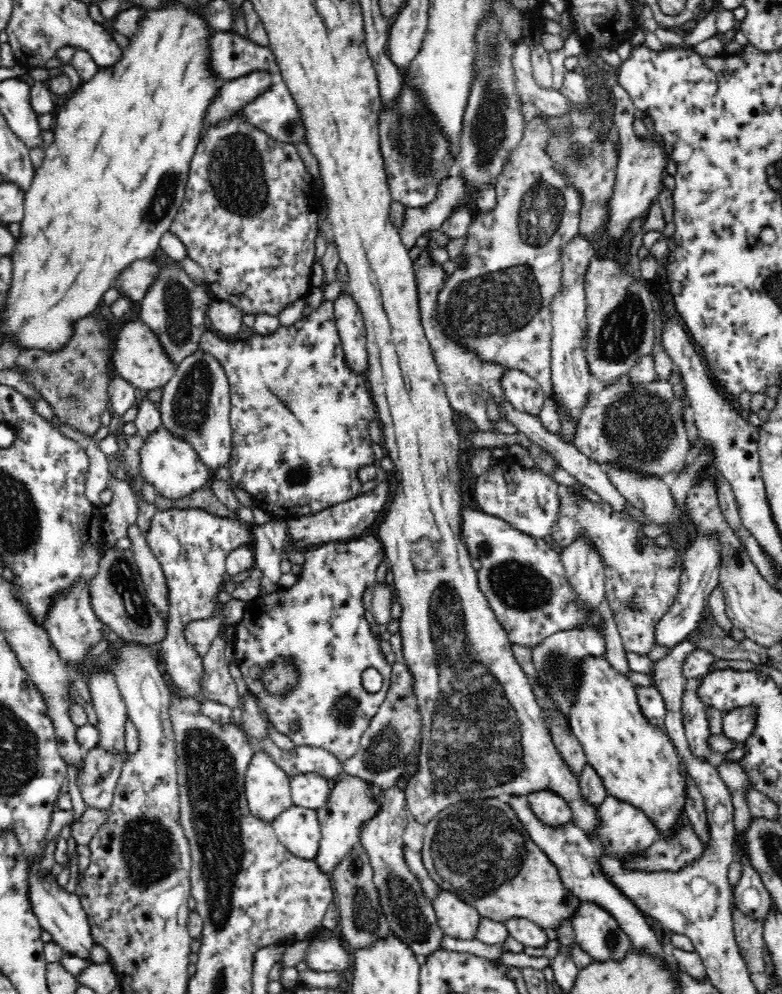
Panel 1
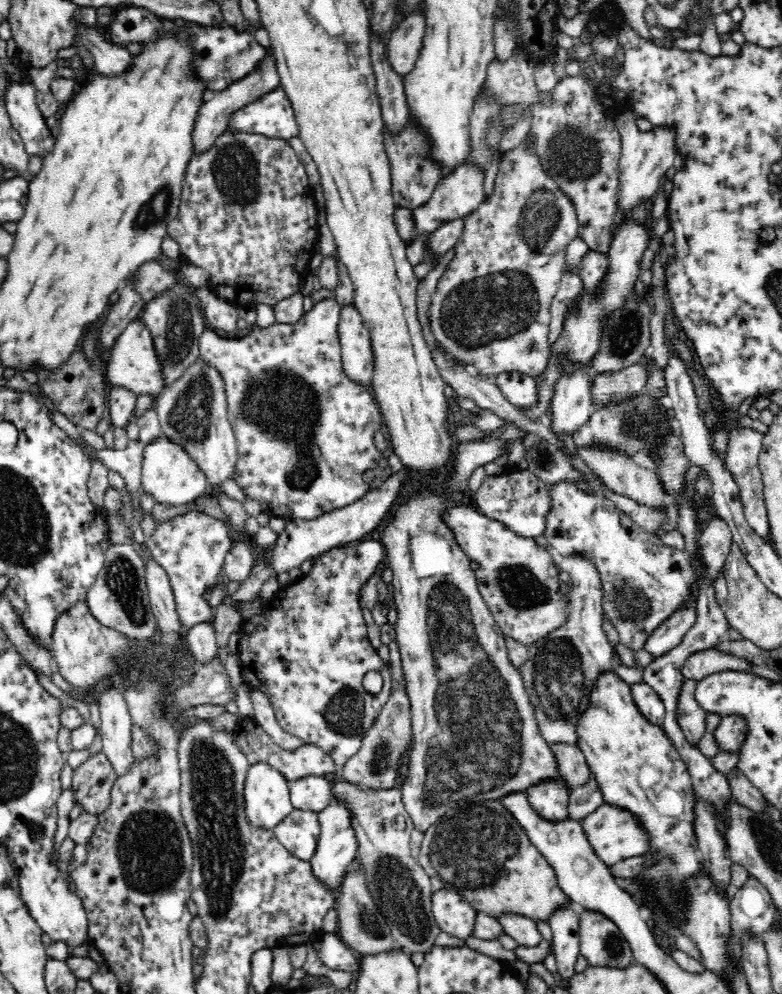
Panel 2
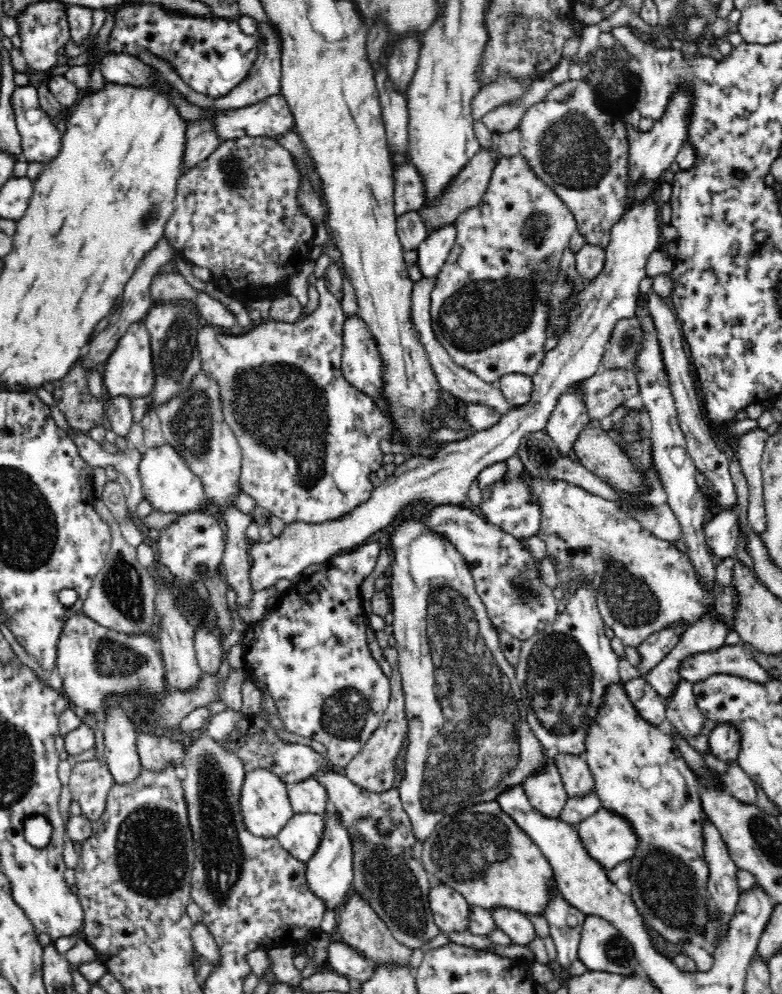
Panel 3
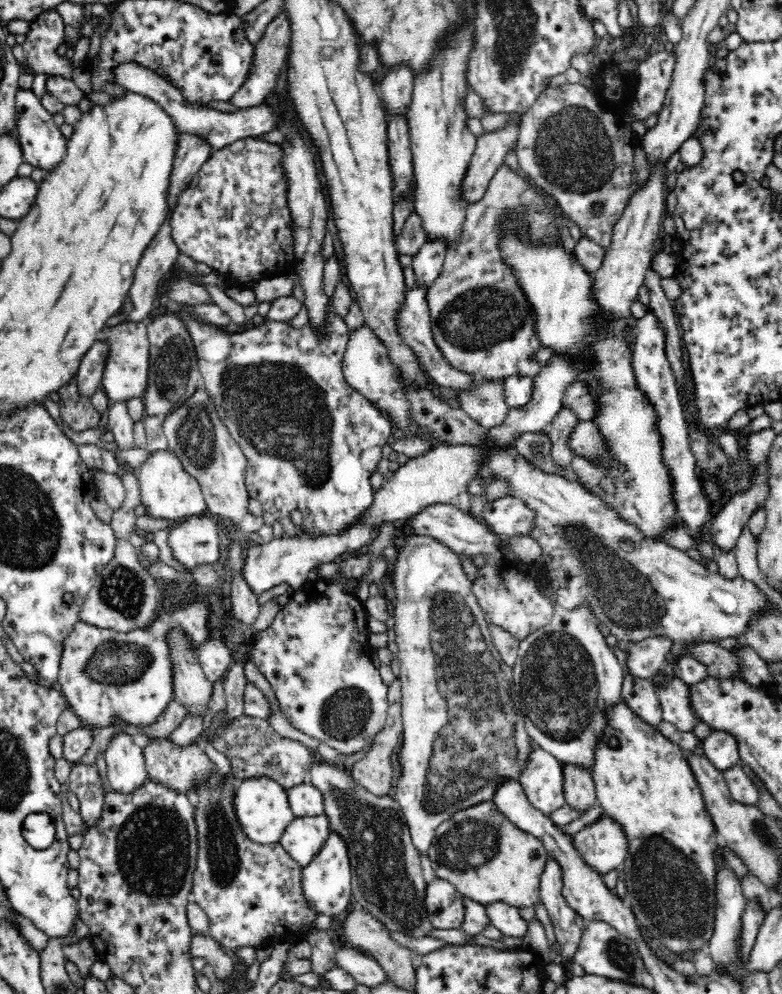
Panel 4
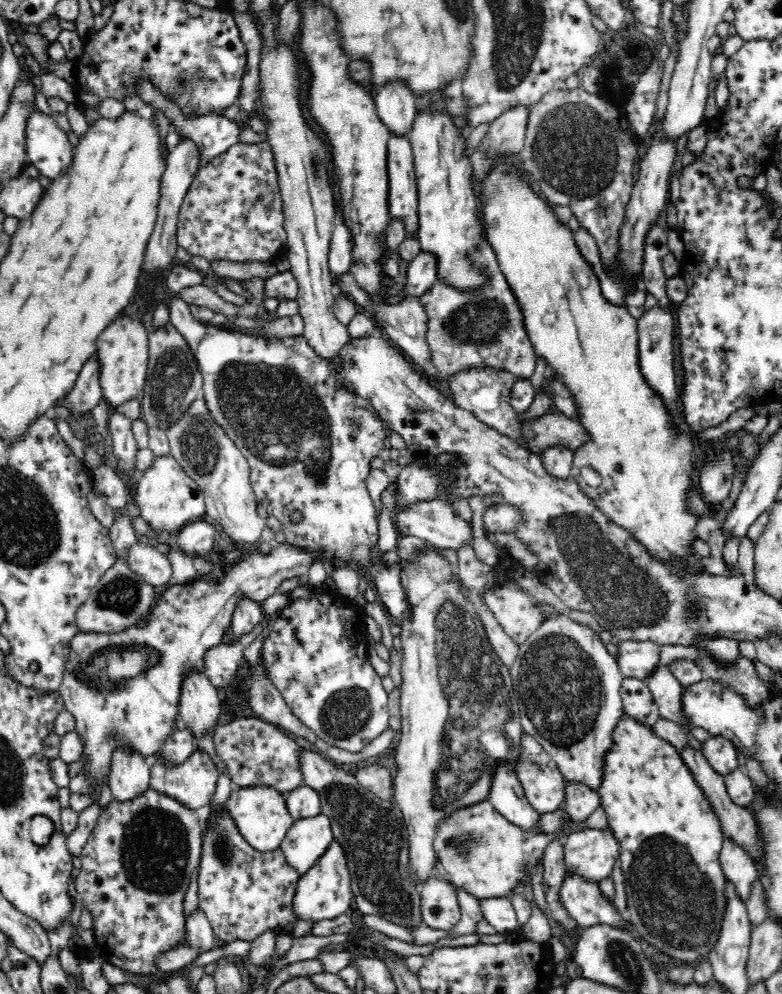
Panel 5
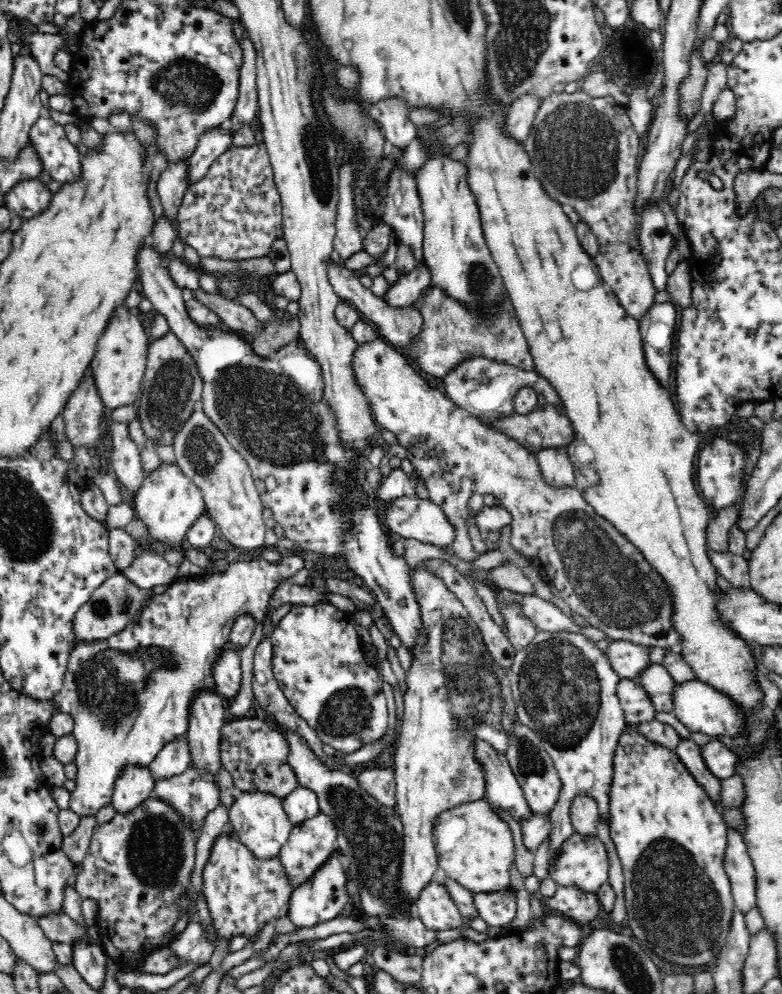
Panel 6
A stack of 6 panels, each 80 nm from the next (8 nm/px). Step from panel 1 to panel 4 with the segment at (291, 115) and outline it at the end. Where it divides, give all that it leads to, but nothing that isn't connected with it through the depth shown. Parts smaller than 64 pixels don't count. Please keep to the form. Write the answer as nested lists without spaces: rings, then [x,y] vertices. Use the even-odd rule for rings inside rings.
[[[120,61],[114,65],[111,68],[111,78],[114,83],[120,84],[132,92],[156,100],[172,116],[180,134],[184,134],[184,132],[200,134],[213,145],[215,150],[222,150],[224,146],[230,146],[242,138],[262,136],[273,130],[282,131],[282,126],[285,124],[284,111],[281,111],[280,103],[276,103],[274,99],[260,103],[258,106],[234,110],[234,112],[220,112],[210,106],[189,102],[178,87],[174,87],[154,69],[136,61]]]

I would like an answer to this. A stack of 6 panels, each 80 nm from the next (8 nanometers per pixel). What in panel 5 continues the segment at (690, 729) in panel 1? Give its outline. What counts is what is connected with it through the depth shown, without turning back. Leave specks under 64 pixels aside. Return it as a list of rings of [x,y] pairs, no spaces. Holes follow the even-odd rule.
[[[661,665],[645,680],[658,704],[661,719],[670,720],[682,728],[690,728],[690,720],[682,705],[685,686],[682,686],[672,671],[667,666]]]

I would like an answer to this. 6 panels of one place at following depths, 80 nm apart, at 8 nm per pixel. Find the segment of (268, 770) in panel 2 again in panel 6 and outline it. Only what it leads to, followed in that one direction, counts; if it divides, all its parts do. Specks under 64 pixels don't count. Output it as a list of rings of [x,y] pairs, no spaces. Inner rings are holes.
[[[270,790],[237,791],[234,802],[230,804],[229,822],[234,826],[240,841],[256,854],[258,858],[278,856],[282,845],[288,840],[294,823],[284,810],[283,798]]]

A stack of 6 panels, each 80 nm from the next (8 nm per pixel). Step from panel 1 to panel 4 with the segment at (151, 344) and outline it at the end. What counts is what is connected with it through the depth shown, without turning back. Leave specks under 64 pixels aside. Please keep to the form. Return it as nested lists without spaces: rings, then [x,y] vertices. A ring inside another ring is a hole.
[[[143,322],[118,323],[114,327],[105,327],[101,335],[108,337],[110,352],[104,366],[101,388],[107,398],[113,401],[127,401],[131,398],[144,397],[149,384],[150,341],[147,325]]]

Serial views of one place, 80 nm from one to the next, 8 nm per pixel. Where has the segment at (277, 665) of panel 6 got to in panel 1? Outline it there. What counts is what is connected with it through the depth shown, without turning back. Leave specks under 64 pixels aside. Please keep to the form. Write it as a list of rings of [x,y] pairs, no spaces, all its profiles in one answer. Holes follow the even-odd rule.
[[[358,536],[358,538],[340,541],[340,539],[328,539],[327,541],[321,543],[312,543],[308,545],[302,552],[304,554],[304,565],[300,575],[298,576],[298,581],[289,589],[278,588],[272,594],[266,594],[266,596],[259,595],[256,600],[251,604],[250,608],[246,610],[244,616],[242,616],[241,621],[238,621],[234,626],[236,632],[234,632],[234,654],[236,654],[236,666],[238,666],[242,672],[243,680],[246,682],[246,688],[250,691],[258,701],[258,704],[262,706],[262,710],[266,712],[266,720],[270,724],[272,730],[276,730],[278,734],[282,736],[288,736],[290,742],[295,744],[295,746],[317,746],[318,748],[323,748],[334,754],[334,756],[340,759],[340,762],[348,760],[356,754],[359,749],[360,740],[364,732],[368,729],[368,726],[372,718],[377,714],[380,703],[385,699],[386,691],[389,687],[389,682],[391,679],[391,658],[387,658],[382,654],[382,644],[380,642],[383,639],[380,634],[374,634],[370,624],[366,621],[366,611],[364,610],[362,598],[364,592],[370,589],[376,581],[376,570],[378,570],[378,565],[384,560],[384,549],[381,545],[379,539],[376,537],[369,536]],[[278,656],[294,656],[297,659],[297,666],[300,667],[300,684],[294,688],[292,693],[286,694],[284,698],[279,696],[270,696],[264,690],[261,682],[257,679],[258,673],[265,667],[270,666],[271,660],[278,658]],[[368,668],[376,668],[380,674],[382,674],[382,688],[376,692],[368,692],[366,687],[362,685],[362,672],[368,670]]]

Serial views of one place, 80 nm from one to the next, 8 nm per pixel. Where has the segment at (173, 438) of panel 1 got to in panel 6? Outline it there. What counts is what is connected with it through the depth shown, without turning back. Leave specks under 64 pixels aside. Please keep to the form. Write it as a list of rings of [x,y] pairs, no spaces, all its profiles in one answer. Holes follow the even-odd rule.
[[[162,461],[154,470],[146,472],[131,503],[136,509],[136,516],[146,525],[147,532],[174,550],[185,548],[186,531],[205,514],[205,500],[200,487],[184,474],[176,461]]]

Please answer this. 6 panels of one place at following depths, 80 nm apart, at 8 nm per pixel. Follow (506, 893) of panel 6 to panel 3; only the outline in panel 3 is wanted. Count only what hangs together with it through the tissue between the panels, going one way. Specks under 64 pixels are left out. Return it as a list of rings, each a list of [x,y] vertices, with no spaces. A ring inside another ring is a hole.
[[[500,908],[492,912],[498,928],[506,933],[514,944],[528,946],[536,938],[536,930],[525,914],[508,908]]]

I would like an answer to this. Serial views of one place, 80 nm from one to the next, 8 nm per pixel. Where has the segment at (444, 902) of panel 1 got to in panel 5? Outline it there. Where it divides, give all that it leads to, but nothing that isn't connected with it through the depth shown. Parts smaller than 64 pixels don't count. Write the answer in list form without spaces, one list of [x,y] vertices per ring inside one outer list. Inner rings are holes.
[[[428,877],[423,882],[422,917],[424,922],[435,929],[450,931],[461,919],[461,908],[456,887],[451,883]]]

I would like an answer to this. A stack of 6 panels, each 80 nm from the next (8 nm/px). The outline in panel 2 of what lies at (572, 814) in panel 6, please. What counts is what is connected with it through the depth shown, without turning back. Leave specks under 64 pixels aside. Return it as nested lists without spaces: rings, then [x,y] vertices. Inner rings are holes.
[[[558,741],[551,742],[550,746],[552,752],[556,755],[556,759],[558,759],[560,773],[568,779],[572,788],[585,783],[589,779],[591,770],[582,749],[578,745]]]

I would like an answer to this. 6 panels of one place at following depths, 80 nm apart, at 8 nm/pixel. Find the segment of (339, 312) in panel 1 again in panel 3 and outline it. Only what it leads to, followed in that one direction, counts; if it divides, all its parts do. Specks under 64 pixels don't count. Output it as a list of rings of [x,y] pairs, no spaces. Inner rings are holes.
[[[357,313],[345,315],[341,341],[343,376],[351,386],[375,399],[382,388],[381,358],[370,329]]]

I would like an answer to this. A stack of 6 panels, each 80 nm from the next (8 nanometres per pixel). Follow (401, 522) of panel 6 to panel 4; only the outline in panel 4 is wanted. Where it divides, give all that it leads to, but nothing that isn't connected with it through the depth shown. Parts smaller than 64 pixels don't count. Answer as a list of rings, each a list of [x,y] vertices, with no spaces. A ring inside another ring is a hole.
[[[432,504],[410,517],[405,524],[418,534],[434,537],[461,556],[470,559],[474,556],[484,558],[484,564],[478,568],[473,582],[473,592],[490,625],[500,627],[520,642],[528,634],[547,626],[555,616],[557,607],[548,596],[542,594],[536,580],[530,578],[530,564],[518,558],[518,554],[510,546],[510,538],[498,534],[472,513],[459,510],[452,504]]]

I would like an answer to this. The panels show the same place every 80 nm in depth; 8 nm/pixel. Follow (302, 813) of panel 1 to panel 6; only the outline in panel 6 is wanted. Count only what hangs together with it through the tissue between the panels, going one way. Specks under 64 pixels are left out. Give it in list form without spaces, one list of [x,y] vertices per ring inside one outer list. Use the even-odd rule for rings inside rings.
[[[316,814],[314,818],[307,818],[305,821],[300,821],[294,825],[288,840],[279,850],[283,866],[288,874],[291,874],[294,888],[304,882],[316,869],[320,868],[336,848],[338,848],[336,827],[331,818],[328,818],[325,814]]]

